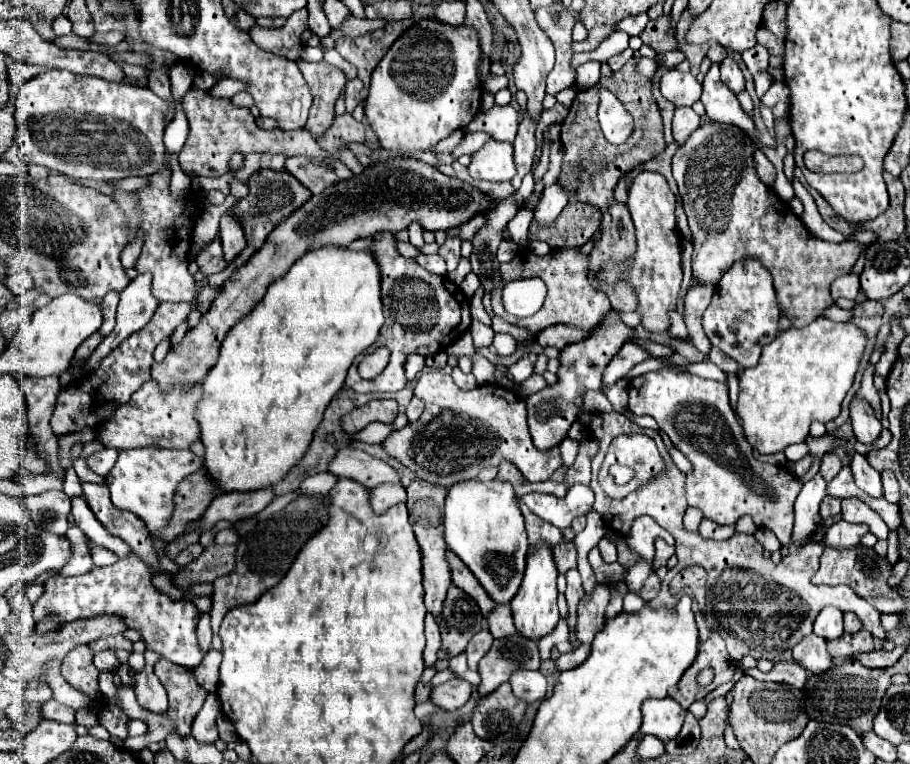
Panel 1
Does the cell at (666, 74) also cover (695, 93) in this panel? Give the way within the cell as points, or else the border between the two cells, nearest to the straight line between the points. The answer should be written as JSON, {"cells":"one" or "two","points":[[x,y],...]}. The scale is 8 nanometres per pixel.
{"cells":"one","points":[[670,78]]}

